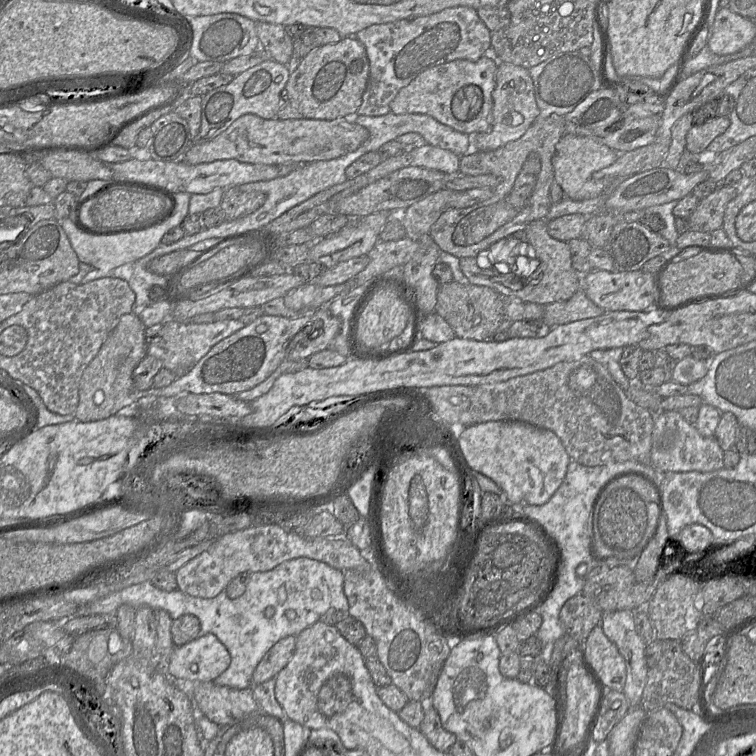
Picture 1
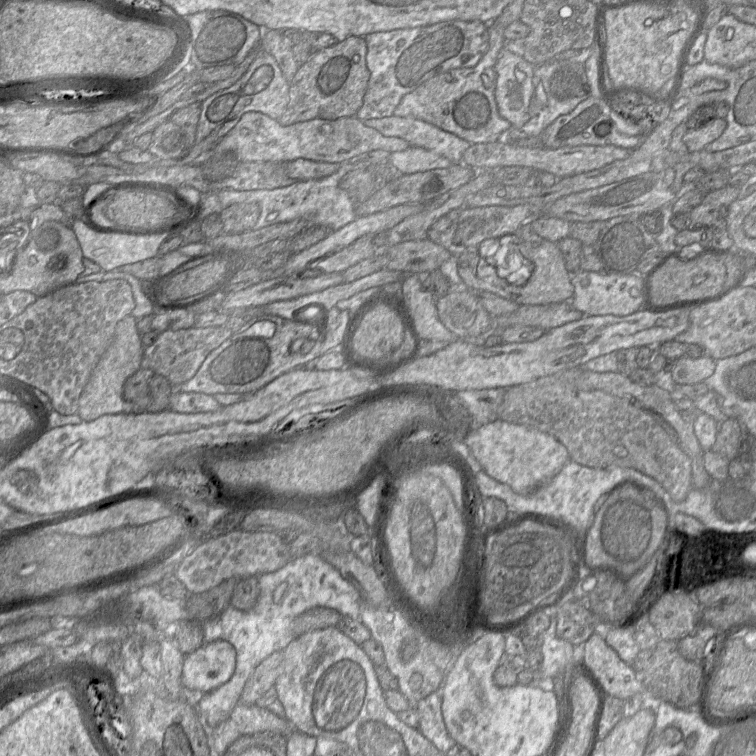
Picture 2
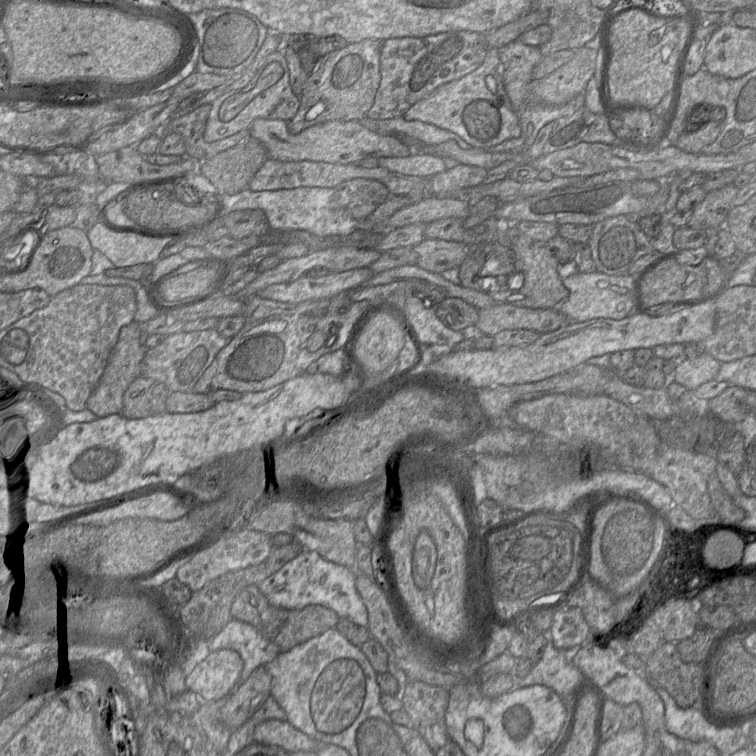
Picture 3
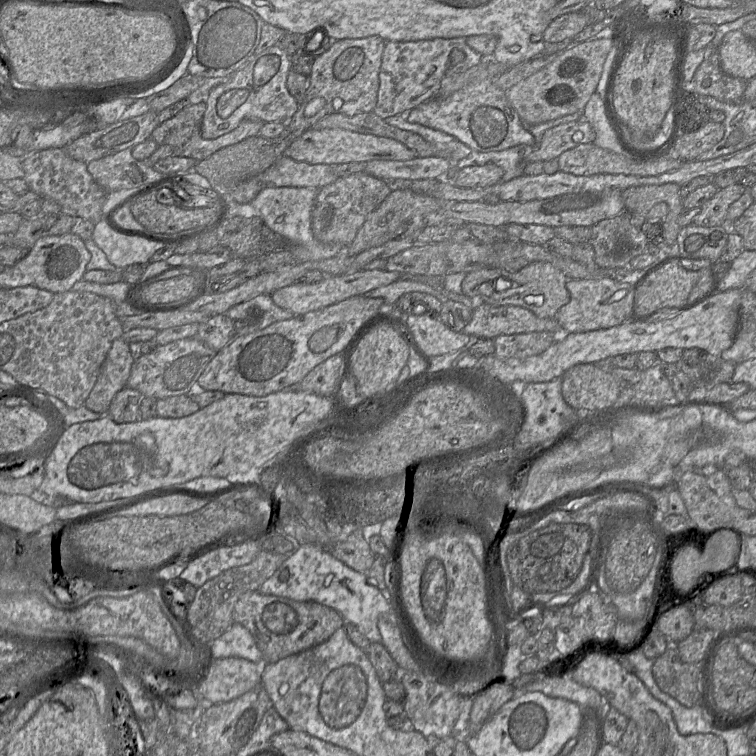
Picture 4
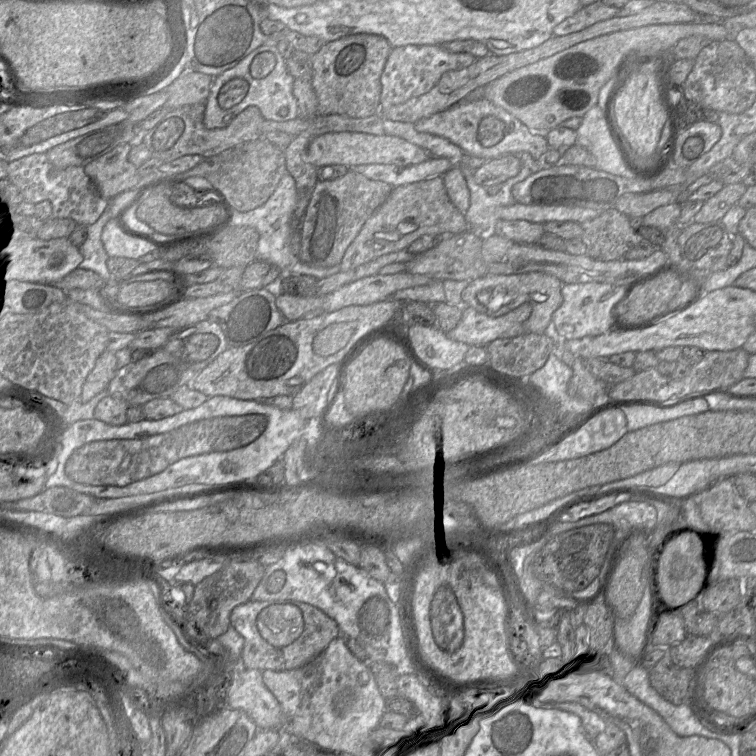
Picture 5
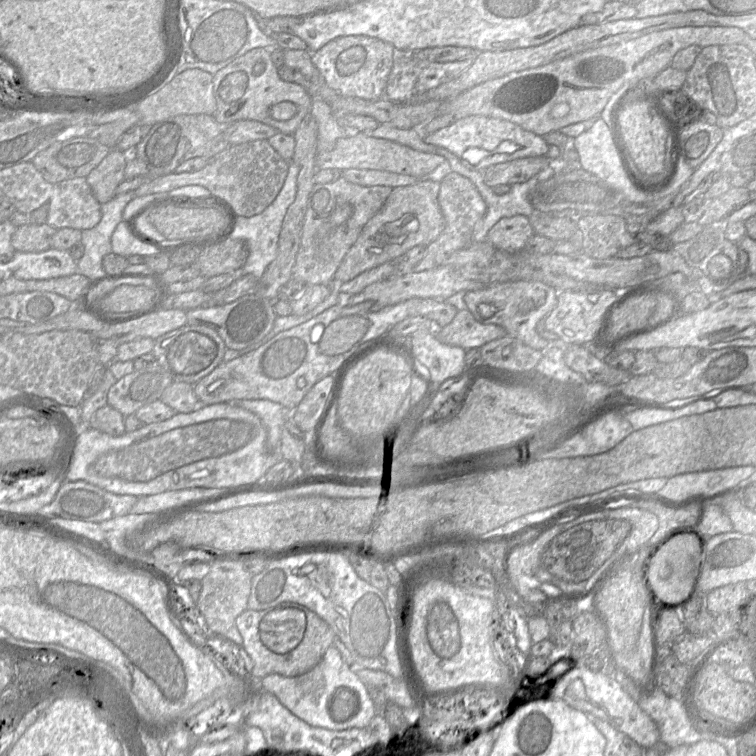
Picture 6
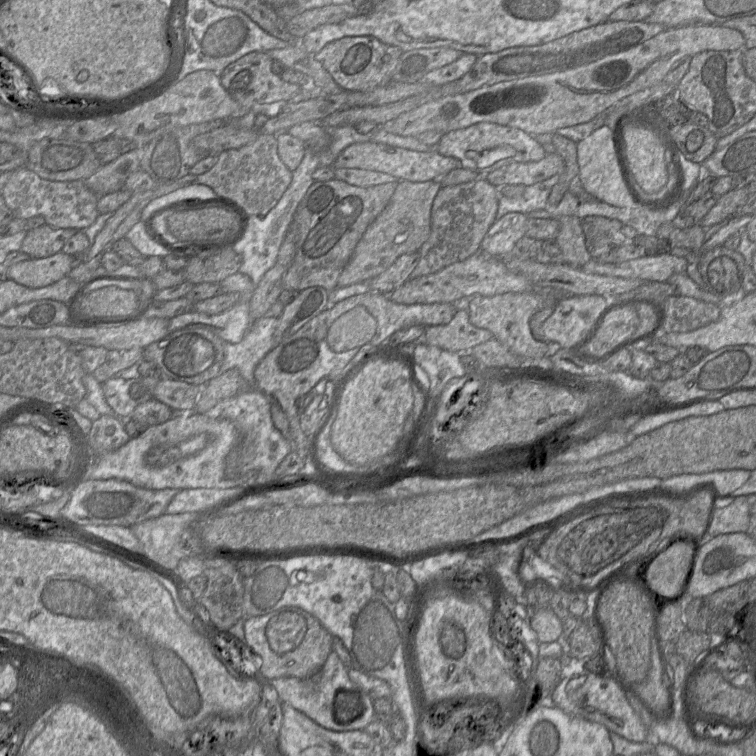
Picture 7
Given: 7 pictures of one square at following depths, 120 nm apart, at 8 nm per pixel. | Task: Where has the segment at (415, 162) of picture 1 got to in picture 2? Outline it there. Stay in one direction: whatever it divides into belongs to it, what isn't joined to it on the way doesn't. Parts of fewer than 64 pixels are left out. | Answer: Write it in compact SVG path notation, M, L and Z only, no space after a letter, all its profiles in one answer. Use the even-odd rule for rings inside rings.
M409 147L406 150L390 153L389 165L397 174L413 174L433 169L447 168L451 161L430 150Z

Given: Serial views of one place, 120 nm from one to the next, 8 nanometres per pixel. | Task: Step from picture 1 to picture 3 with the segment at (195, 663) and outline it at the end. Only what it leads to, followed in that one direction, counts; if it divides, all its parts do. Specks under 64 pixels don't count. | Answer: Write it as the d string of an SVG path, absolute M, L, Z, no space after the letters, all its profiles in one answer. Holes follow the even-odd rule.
M213 651L187 674L185 683L203 702L215 701L238 687L242 668L243 661L236 651Z

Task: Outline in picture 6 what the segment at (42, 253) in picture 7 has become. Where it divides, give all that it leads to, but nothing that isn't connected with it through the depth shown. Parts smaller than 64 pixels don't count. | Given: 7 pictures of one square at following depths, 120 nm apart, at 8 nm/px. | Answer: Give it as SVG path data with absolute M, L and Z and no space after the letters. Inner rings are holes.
M47 223L41 225L26 224L16 227L11 237L15 251L41 252L51 247L51 238L57 229Z

